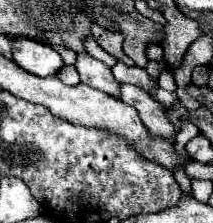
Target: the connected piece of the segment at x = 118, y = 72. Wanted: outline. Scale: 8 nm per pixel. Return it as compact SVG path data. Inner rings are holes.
M121 61L112 67L114 78L117 82L131 82L131 84L139 84L141 82L141 68L138 66L129 67Z

